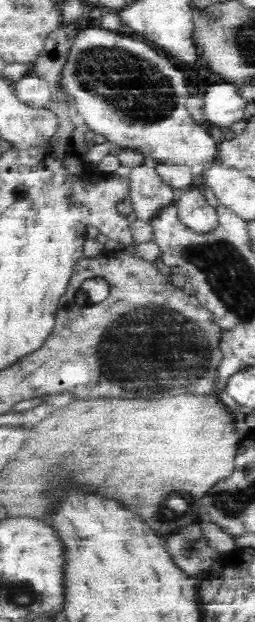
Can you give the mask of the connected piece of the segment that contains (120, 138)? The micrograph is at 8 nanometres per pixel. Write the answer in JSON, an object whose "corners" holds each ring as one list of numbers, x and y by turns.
{"corners":[[107,29,81,31,77,37,72,37,69,59,63,71,63,89,78,103,75,108,88,122,89,129,105,135,117,149,131,146,171,166,204,165,208,168,220,161,219,144,211,136,210,126,198,123,185,105,187,85,183,72,169,55,161,55,145,41]]}

